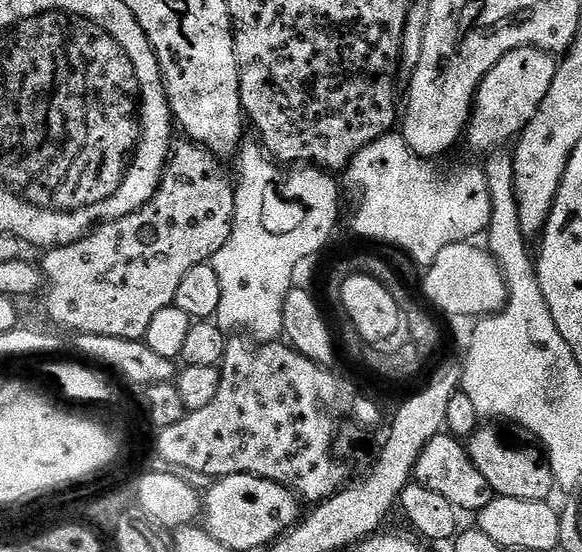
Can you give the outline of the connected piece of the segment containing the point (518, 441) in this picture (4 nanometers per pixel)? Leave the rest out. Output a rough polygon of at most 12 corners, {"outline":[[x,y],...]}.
{"outline":[[481,423],[468,456],[496,496],[547,501],[557,491],[532,433]]}

